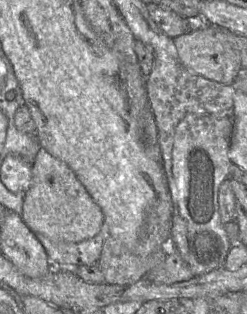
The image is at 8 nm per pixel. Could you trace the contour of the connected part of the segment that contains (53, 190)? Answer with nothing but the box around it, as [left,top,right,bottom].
[21,148,104,243]

